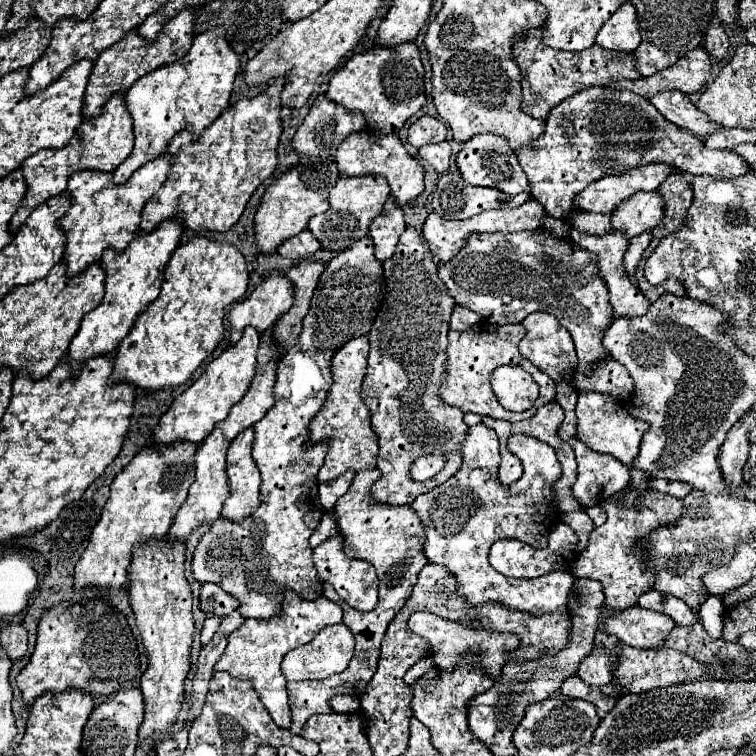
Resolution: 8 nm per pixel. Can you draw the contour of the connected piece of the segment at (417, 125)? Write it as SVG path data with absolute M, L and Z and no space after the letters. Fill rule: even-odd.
M423 115L409 127L409 143L417 149L429 143L441 143L447 139L447 127L443 121Z

